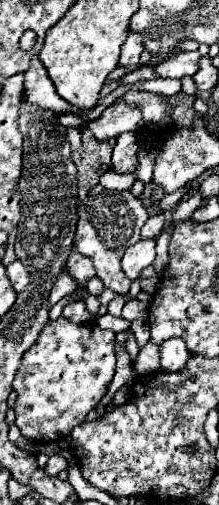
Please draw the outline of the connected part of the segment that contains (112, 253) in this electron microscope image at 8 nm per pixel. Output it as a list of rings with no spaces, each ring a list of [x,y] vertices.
[[[95,185],[87,197],[79,203],[79,221],[73,239],[73,249],[81,255],[91,257],[97,267],[97,277],[105,283],[105,287],[113,289],[119,295],[127,295],[131,281],[121,271],[121,257],[125,249],[137,243],[139,231],[147,221],[145,207],[133,197],[131,191],[107,191],[101,185]]]

